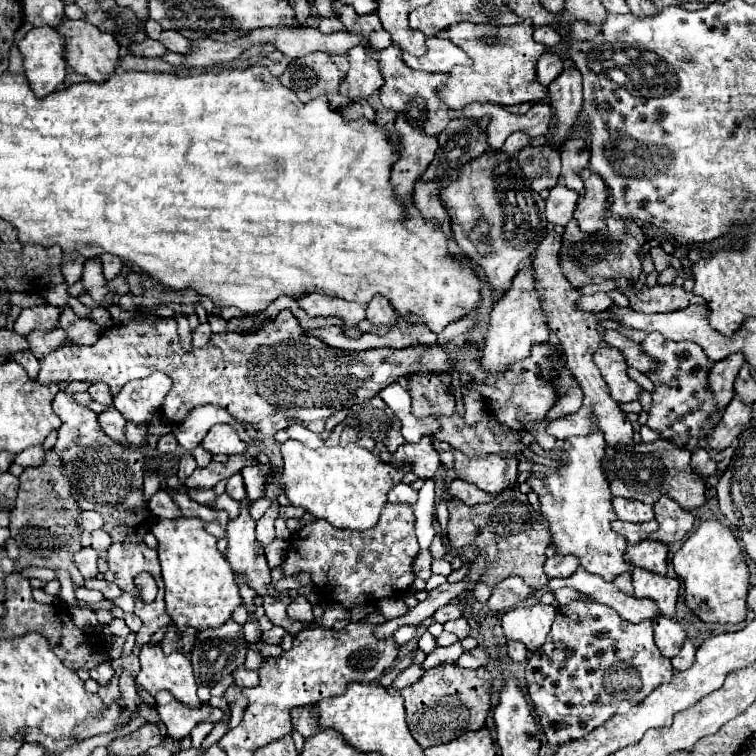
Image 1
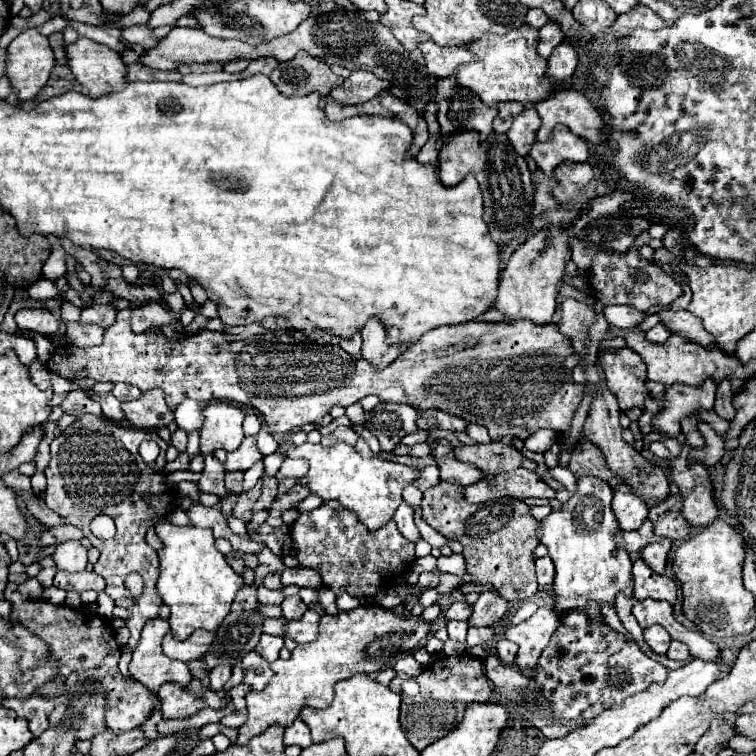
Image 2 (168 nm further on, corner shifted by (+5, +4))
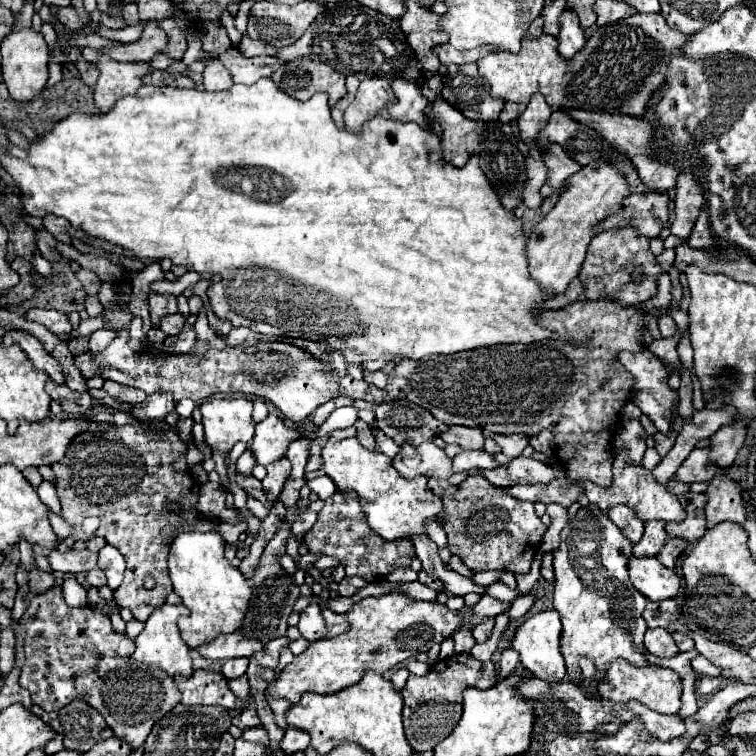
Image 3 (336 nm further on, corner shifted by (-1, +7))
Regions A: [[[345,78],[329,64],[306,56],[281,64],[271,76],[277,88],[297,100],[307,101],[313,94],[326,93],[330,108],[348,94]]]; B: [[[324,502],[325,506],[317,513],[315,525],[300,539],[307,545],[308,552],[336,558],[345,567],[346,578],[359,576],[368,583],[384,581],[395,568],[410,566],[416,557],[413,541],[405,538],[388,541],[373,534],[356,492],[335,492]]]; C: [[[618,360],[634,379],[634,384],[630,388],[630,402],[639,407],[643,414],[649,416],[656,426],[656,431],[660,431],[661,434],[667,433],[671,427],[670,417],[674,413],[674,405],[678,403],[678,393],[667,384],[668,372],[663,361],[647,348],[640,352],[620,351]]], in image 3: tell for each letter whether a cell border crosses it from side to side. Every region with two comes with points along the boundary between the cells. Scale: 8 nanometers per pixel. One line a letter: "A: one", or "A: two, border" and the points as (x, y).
A: one
B: one
C: one

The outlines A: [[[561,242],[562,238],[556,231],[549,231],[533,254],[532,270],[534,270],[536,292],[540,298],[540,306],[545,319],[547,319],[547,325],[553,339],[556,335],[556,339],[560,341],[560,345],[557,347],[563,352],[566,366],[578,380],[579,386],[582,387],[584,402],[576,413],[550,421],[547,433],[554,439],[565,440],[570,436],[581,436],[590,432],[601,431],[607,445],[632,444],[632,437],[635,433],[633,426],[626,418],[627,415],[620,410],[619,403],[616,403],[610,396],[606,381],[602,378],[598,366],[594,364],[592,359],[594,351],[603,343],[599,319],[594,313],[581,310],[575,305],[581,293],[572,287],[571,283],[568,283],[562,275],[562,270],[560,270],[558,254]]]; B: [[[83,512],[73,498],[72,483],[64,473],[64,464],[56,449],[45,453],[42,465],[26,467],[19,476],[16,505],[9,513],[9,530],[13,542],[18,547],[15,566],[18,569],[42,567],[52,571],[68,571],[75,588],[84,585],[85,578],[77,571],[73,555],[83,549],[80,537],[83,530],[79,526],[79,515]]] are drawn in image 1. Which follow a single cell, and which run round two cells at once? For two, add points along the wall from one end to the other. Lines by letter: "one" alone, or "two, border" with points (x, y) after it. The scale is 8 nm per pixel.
A: one
B: one

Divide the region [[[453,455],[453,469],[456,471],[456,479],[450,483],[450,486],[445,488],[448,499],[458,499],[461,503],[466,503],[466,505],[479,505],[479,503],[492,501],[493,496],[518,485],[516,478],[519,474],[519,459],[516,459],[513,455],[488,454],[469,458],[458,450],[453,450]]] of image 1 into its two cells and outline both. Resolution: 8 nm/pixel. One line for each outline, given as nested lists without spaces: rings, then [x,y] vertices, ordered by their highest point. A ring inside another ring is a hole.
[[[453,450],[456,478],[472,484],[492,496],[517,486],[518,460],[513,455],[488,454],[469,458]]]
[[[454,479],[450,486],[445,489],[446,493],[448,493],[448,499],[458,499],[461,503],[466,503],[466,505],[479,505],[479,503],[487,503],[487,501],[493,499],[493,496],[489,493],[485,493],[485,491],[462,481],[462,479]]]

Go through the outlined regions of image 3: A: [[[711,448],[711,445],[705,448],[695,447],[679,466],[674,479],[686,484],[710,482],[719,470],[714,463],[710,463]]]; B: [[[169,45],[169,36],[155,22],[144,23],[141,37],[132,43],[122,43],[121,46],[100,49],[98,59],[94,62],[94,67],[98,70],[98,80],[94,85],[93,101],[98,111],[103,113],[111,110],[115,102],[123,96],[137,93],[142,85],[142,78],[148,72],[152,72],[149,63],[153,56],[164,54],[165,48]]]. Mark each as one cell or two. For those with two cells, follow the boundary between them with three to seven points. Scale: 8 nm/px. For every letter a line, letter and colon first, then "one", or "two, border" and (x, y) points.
A: one
B: two, border (99, 52), (104, 52), (118, 61), (148, 64)

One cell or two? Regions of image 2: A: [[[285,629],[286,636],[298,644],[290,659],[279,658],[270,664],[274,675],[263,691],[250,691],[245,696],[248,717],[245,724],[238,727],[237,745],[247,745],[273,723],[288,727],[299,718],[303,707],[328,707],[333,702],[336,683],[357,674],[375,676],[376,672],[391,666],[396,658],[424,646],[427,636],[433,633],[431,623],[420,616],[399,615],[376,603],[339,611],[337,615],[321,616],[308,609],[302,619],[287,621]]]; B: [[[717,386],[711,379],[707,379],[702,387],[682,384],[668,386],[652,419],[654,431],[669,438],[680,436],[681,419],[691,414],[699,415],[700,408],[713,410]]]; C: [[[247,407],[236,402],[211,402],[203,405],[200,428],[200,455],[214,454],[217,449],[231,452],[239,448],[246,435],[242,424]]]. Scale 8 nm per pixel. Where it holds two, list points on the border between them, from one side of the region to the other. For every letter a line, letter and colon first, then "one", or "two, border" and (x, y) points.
A: two, border (322, 616), (318, 622), (316, 638), (310, 642), (298, 644)
B: one
C: one

